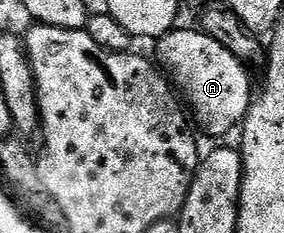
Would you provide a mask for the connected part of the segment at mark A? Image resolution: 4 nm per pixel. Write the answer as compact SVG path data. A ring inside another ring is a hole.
M173 28L155 43L155 61L163 67L167 77L186 102L188 97L187 105L190 110L192 105L191 113L194 115L195 125L200 125L210 137L220 138L232 129L235 131L248 116L248 108L254 101L252 78L248 75L249 67L241 62L238 56L234 56L234 52L218 44L218 40L206 36L203 30L180 29Z

